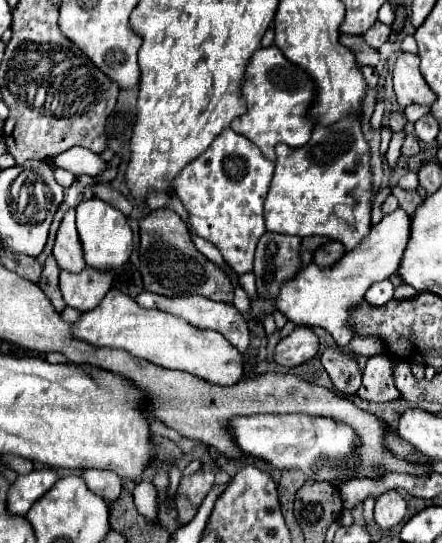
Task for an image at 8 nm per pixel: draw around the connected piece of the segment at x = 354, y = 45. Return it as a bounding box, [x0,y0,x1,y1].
[340,35,380,67]

